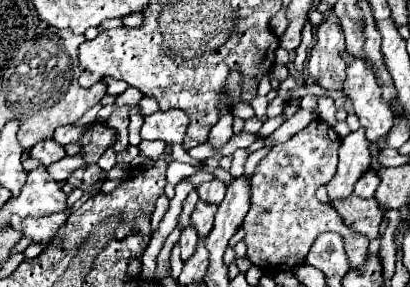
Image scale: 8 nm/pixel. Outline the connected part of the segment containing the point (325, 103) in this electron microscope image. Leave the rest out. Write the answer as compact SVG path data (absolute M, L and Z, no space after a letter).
M318 96L318 111L321 121L324 121L331 127L334 127L336 125L337 109L332 98L326 96Z

